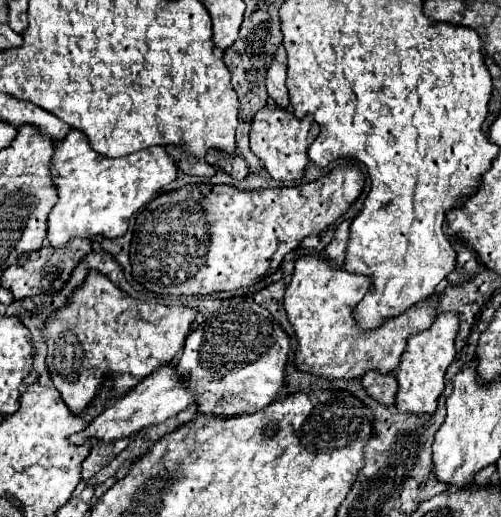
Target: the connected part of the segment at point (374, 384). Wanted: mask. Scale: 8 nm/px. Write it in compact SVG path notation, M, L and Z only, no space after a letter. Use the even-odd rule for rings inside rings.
M365 373L361 377L361 387L367 391L369 397L379 401L381 405L393 405L393 397L397 391L395 375L379 375L379 373Z

